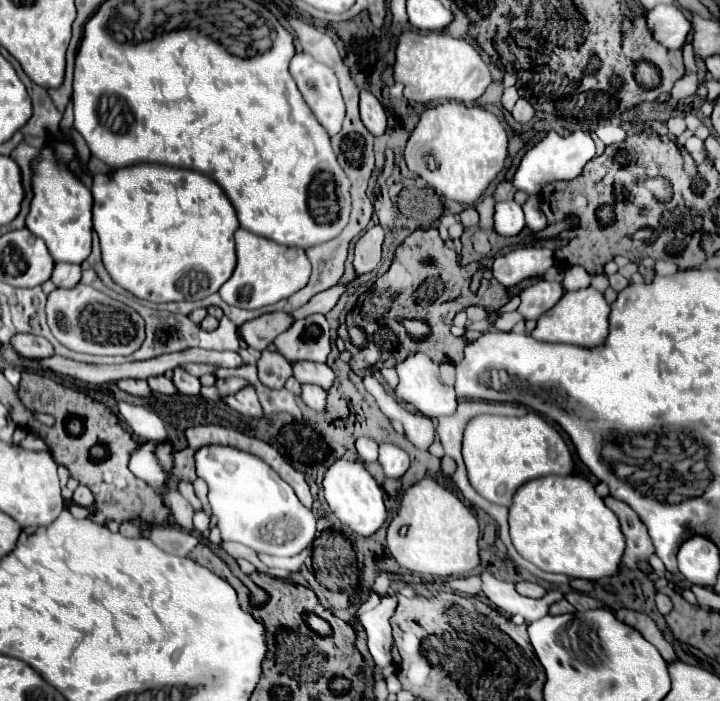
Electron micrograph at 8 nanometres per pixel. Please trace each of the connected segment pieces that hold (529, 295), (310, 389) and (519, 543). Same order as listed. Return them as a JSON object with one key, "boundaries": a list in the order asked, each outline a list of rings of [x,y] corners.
{"boundaries":[[[[539,280],[521,292],[519,314],[523,314],[525,320],[537,320],[541,314],[549,312],[559,302],[561,296],[563,288],[559,282]]],[[[311,384],[303,386],[301,398],[303,398],[303,402],[305,402],[309,408],[313,408],[315,412],[325,412],[325,396],[327,396],[327,394],[325,394],[321,388],[315,388],[315,386],[311,386]]],[[[545,476],[533,482],[523,484],[509,508],[509,526],[511,526],[511,542],[515,550],[545,572],[565,574],[569,578],[583,578],[583,580],[601,580],[607,576],[617,576],[623,564],[625,554],[625,536],[621,532],[617,516],[605,506],[603,498],[595,494],[593,484],[583,476]]]]}

